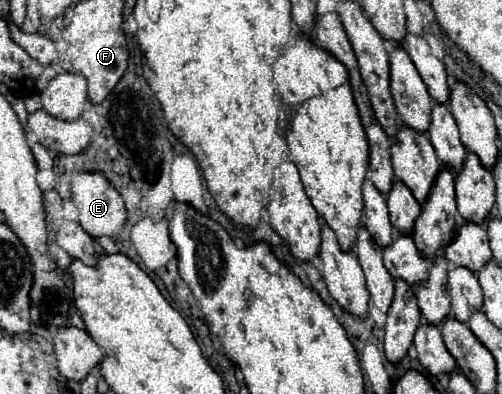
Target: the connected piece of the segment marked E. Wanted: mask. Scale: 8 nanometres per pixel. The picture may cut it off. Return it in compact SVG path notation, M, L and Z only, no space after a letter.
M78 173L72 179L72 199L62 206L62 217L80 223L90 237L114 237L116 229L128 221L122 195L110 187L104 173Z

